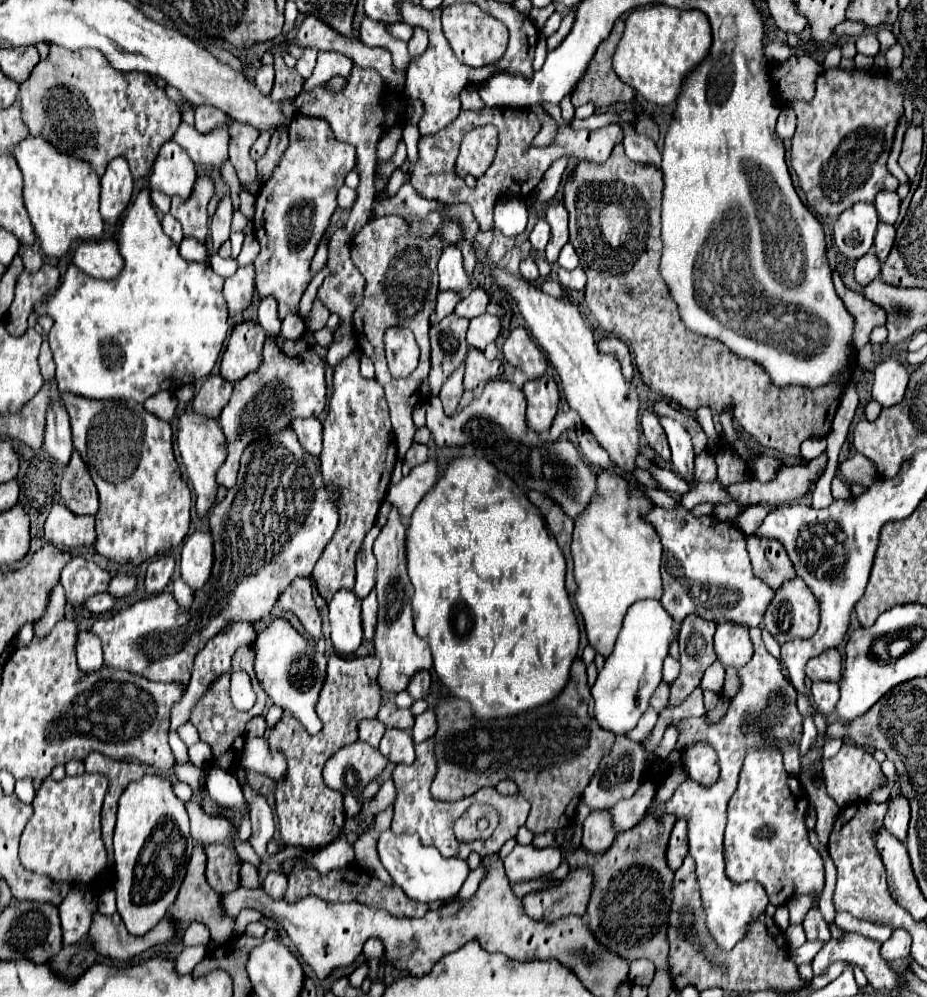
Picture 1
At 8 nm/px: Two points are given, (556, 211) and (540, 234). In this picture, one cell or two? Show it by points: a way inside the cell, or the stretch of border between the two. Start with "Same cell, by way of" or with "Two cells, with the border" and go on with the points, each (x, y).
Two cells, with the border (543, 220), (546, 220), (546, 223), (549, 223), (550, 226), (550, 240), (546, 245), (544, 254)

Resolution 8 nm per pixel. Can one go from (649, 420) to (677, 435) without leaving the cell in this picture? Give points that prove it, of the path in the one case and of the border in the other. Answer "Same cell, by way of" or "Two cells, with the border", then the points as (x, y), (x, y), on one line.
Two cells, with the border (657, 414), (660, 425), (662, 425), (662, 429), (664, 429), (664, 433), (666, 434), (668, 445), (670, 446), (670, 465)

